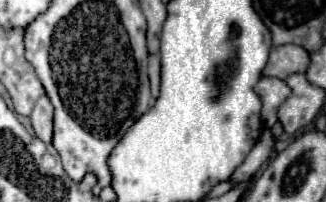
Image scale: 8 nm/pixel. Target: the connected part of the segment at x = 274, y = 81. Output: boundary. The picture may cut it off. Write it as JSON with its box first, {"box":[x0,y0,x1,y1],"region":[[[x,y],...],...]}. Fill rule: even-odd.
{"box":[255,78,291,128],"region":[[[261,78],[255,86],[255,92],[259,94],[263,108],[261,108],[261,120],[267,128],[271,128],[277,122],[277,108],[279,104],[291,94],[289,86],[279,78]]]}

